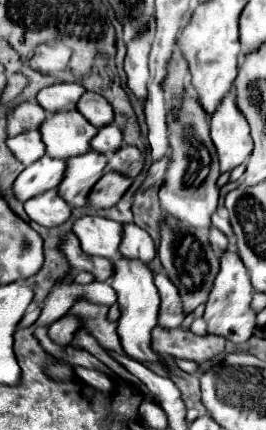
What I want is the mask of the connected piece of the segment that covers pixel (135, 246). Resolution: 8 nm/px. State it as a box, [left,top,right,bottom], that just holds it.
[118,224,156,264]

